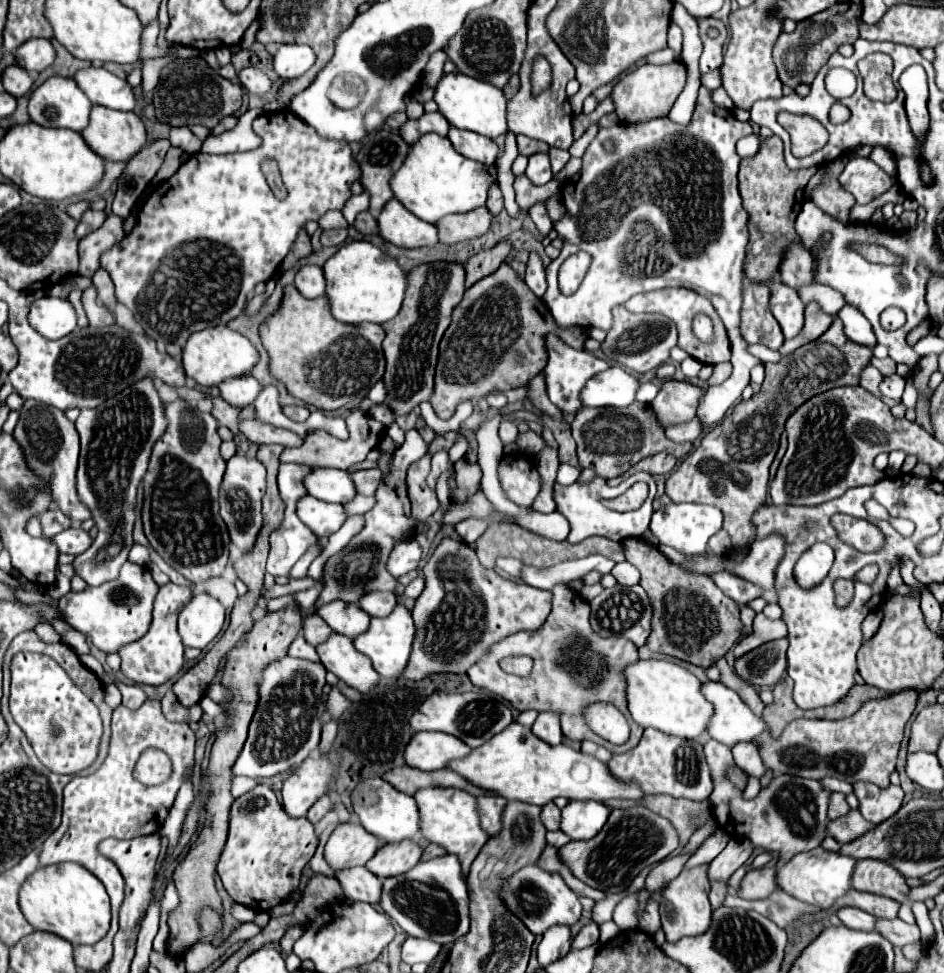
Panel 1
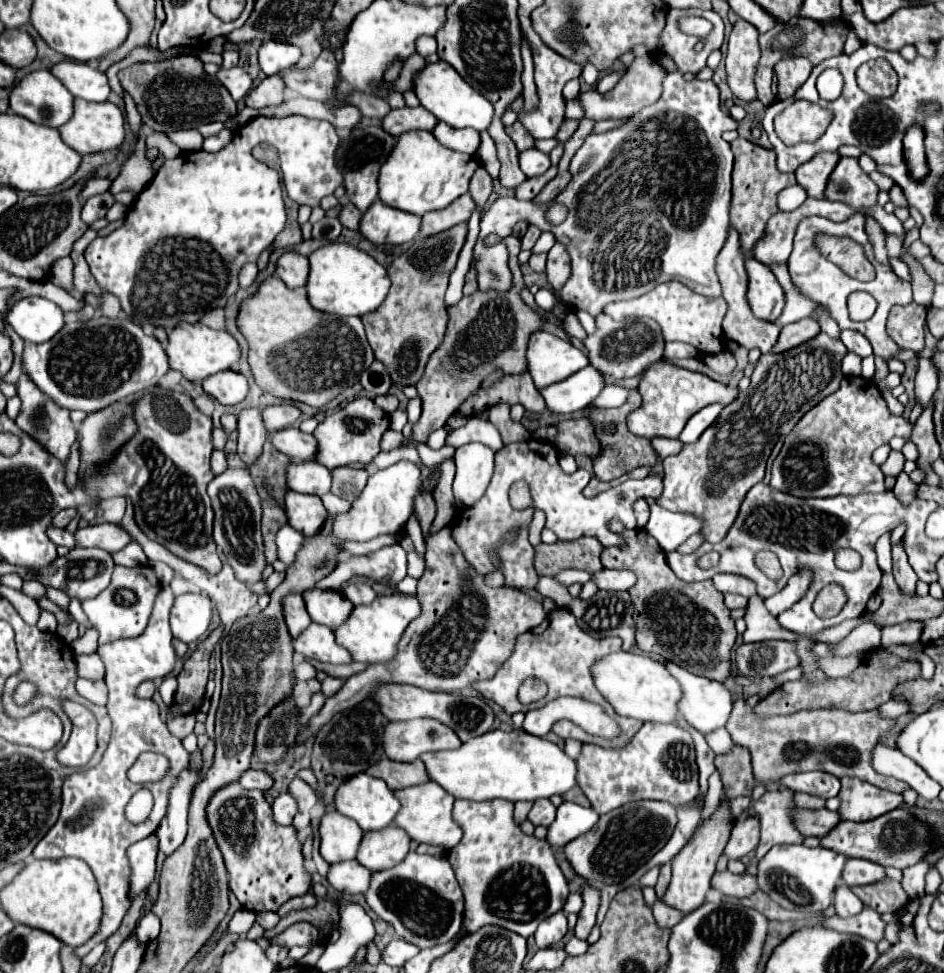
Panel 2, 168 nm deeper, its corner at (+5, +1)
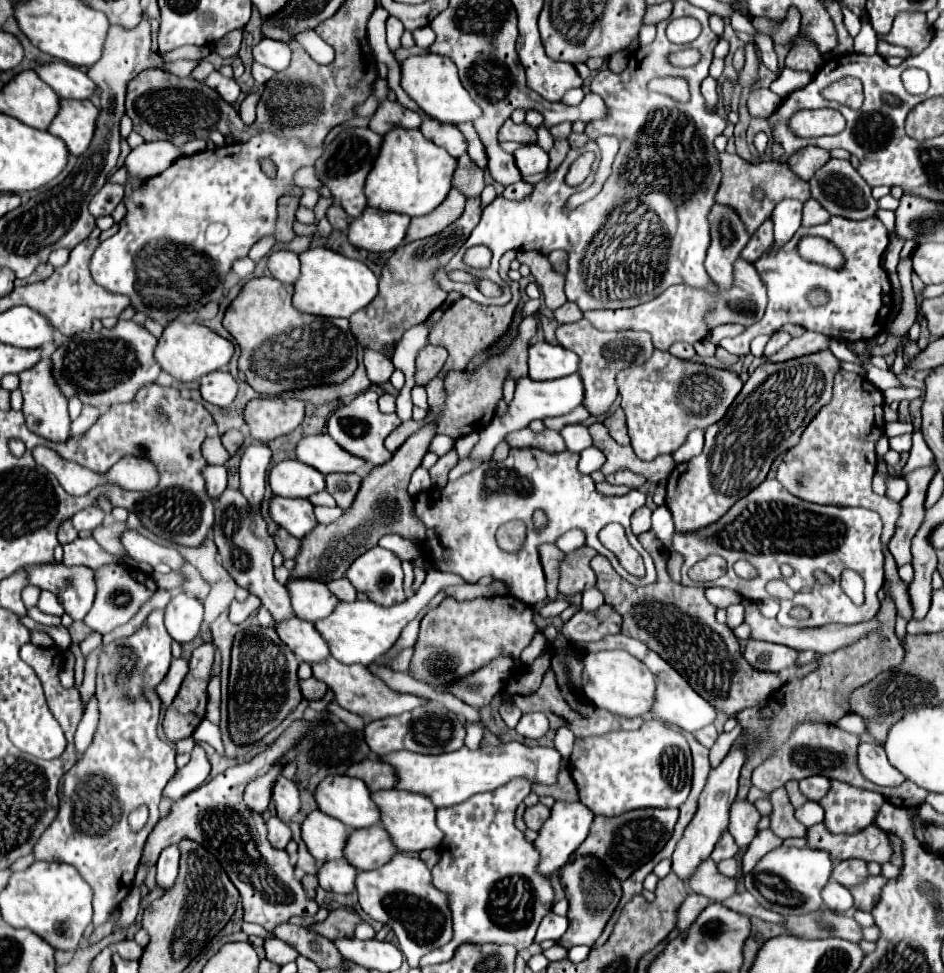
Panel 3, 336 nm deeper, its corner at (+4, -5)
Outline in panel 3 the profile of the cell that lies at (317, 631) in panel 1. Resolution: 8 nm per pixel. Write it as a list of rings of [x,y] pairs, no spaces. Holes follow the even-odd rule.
[[[226,489],[216,501],[214,543],[218,547],[222,567],[232,575],[232,579],[240,587],[260,597],[262,605],[270,611],[274,621],[294,617],[286,587],[274,579],[274,567],[272,567],[272,555],[276,551],[274,539],[268,535],[262,515],[258,511],[250,511],[246,497],[240,495],[238,489]]]

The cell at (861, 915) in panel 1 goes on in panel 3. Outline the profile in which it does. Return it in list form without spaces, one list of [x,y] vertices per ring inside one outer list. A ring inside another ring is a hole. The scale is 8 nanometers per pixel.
[[[838,881],[826,883],[826,887],[822,889],[822,901],[830,911],[836,911],[836,913],[846,913],[854,907],[850,891],[844,885],[840,885]]]

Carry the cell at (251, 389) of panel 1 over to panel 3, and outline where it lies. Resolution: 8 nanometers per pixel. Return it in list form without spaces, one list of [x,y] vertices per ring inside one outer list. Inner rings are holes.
[[[212,371],[200,379],[200,393],[208,403],[228,407],[238,393],[238,385],[228,371]]]

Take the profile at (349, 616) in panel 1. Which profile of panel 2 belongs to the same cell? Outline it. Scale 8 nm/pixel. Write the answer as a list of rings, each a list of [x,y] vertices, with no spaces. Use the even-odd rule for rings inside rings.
[[[309,589],[303,593],[303,599],[305,599],[307,611],[309,611],[313,623],[327,625],[331,629],[341,627],[353,611],[353,603],[349,599],[345,599],[345,595],[341,591]]]

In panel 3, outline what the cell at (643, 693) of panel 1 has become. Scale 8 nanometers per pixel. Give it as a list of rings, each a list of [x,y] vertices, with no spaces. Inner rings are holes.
[[[596,651],[584,653],[582,663],[582,691],[596,707],[624,717],[648,717],[650,703],[654,701],[654,675],[650,675],[650,669],[642,661],[626,651]]]

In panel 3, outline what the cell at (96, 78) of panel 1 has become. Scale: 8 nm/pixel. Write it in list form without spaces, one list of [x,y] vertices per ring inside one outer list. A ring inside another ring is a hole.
[[[64,61],[38,65],[34,71],[62,99],[88,99],[96,91],[94,83],[88,79],[86,73]]]

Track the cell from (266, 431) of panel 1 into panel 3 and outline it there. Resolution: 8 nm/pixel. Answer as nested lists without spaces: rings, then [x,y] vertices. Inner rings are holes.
[[[310,435],[298,441],[298,461],[318,469],[320,473],[364,473],[368,467],[366,459],[344,451],[330,435]]]

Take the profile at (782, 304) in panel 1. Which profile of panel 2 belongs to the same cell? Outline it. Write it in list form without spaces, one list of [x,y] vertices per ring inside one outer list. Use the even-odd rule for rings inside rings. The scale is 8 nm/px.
[[[753,257],[745,259],[745,269],[749,273],[749,305],[753,309],[753,315],[759,317],[759,319],[775,323],[781,317],[783,307],[785,307],[785,291],[783,291],[783,287],[779,285],[779,281],[773,275],[773,271],[767,265],[761,265]]]

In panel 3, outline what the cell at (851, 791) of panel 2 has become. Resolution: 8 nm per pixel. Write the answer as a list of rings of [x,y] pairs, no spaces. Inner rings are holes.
[[[830,779],[830,789],[820,799],[824,825],[832,833],[858,833],[872,825],[874,811],[878,811],[880,803],[884,803],[880,793]]]

